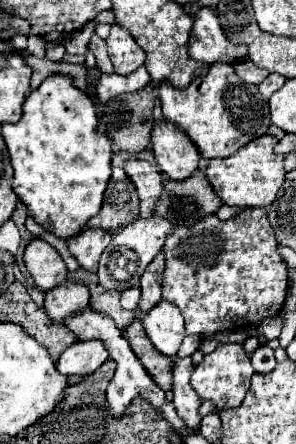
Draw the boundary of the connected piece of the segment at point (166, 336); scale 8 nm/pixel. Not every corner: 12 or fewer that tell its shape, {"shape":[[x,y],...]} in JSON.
{"shape":[[161,300],[145,314],[149,340],[165,356],[185,338],[179,308]]}

